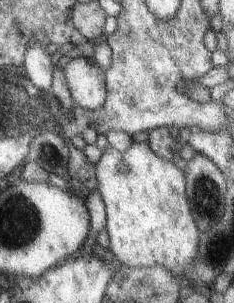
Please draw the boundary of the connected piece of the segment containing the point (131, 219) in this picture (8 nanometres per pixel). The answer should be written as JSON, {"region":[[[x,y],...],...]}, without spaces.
{"region":[[[133,140],[128,150],[119,152],[108,145],[98,162],[93,164],[97,188],[95,189],[105,207],[104,231],[109,239],[109,249],[114,257],[126,267],[162,266],[175,275],[194,260],[198,251],[199,229],[192,217],[186,199],[185,174],[170,159],[157,156],[147,142]]]}

